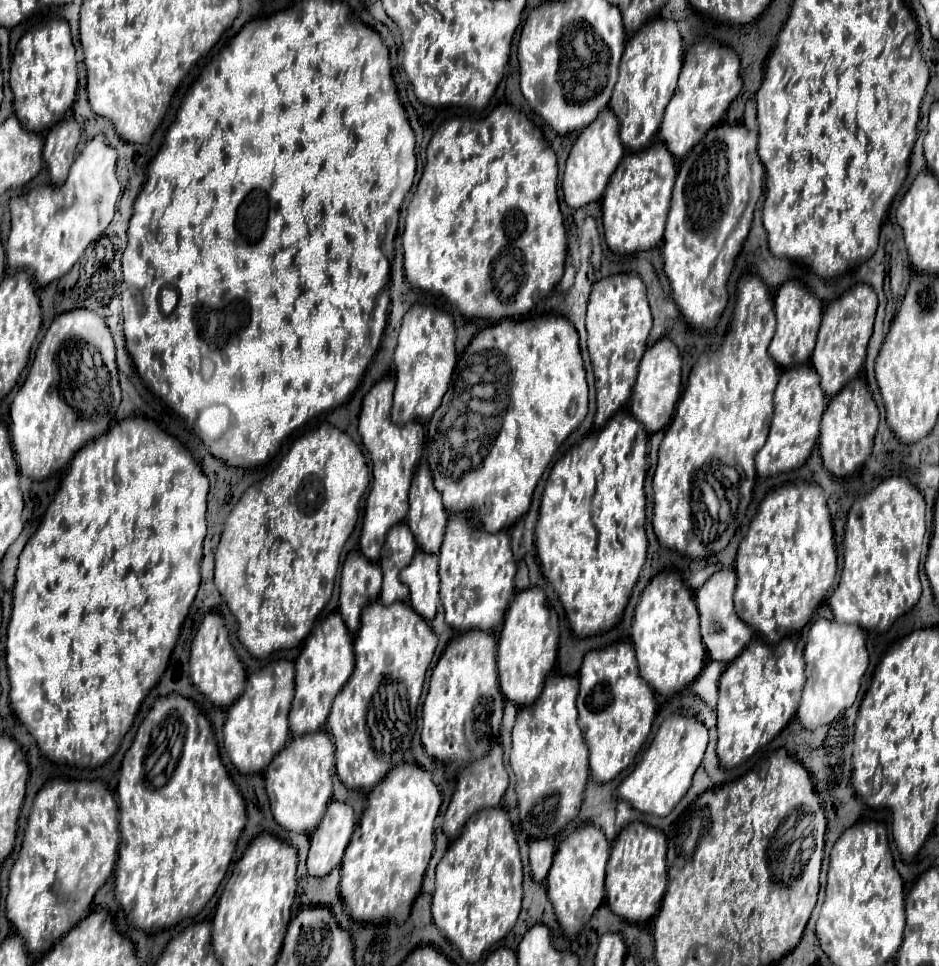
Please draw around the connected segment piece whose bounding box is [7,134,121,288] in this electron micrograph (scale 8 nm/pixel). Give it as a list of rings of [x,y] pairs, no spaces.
[[[105,136],[89,140],[75,158],[61,188],[39,186],[11,200],[11,234],[7,240],[7,266],[27,270],[39,288],[65,276],[85,248],[97,240],[113,220],[121,186],[117,180],[117,152],[105,144]]]

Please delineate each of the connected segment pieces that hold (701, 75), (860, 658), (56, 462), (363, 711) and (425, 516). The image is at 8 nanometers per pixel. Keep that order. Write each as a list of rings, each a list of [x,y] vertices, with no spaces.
[[[701,40],[695,44],[689,54],[685,54],[677,90],[665,110],[665,118],[659,130],[659,138],[667,150],[671,150],[677,160],[683,160],[691,152],[691,146],[701,142],[703,134],[707,134],[707,130],[723,120],[729,104],[741,92],[741,86],[743,80],[739,74],[739,58],[733,54],[733,50],[713,40]]]
[[[819,618],[813,622],[805,646],[805,674],[807,684],[803,688],[803,698],[797,710],[797,720],[805,730],[815,730],[823,724],[831,724],[841,718],[847,708],[853,706],[861,678],[869,666],[869,652],[865,648],[865,634],[859,626],[847,626],[839,622],[829,622]]]
[[[85,308],[59,314],[35,350],[35,360],[9,410],[11,440],[23,476],[45,480],[63,472],[77,450],[109,430],[121,404],[121,388],[119,394],[89,394],[95,392],[95,378],[117,378],[109,326]]]
[[[371,602],[363,610],[363,622],[359,634],[353,642],[355,648],[355,670],[343,690],[337,694],[331,714],[327,718],[327,732],[335,738],[335,758],[337,776],[351,790],[371,790],[381,782],[391,768],[405,760],[411,738],[417,730],[417,704],[423,692],[423,682],[427,668],[431,664],[433,652],[437,648],[437,636],[413,608],[403,602],[393,606],[383,606],[381,602]]]
[[[419,466],[413,476],[409,492],[409,514],[405,524],[423,552],[439,552],[447,524],[447,510],[443,508],[441,494],[435,490],[427,466]]]

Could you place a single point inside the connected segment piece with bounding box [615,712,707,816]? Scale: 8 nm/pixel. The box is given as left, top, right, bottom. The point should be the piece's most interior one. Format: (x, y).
(662, 776)

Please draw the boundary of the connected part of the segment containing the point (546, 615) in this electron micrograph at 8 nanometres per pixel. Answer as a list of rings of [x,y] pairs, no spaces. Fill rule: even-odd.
[[[527,588],[515,594],[511,602],[501,638],[497,648],[497,668],[499,668],[499,684],[501,692],[507,700],[515,702],[517,706],[531,706],[535,698],[543,690],[543,682],[547,674],[553,670],[557,660],[557,642],[559,642],[559,624],[557,614],[547,606],[545,594],[541,588]]]

